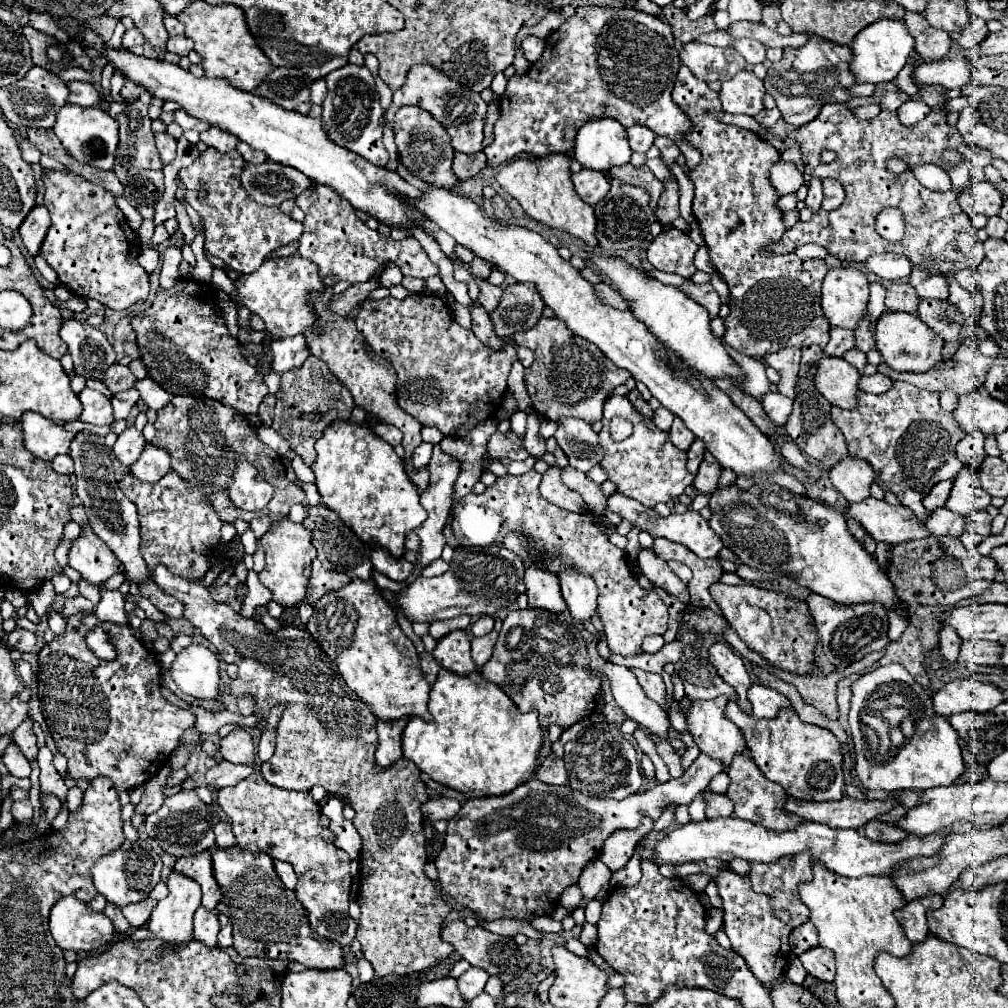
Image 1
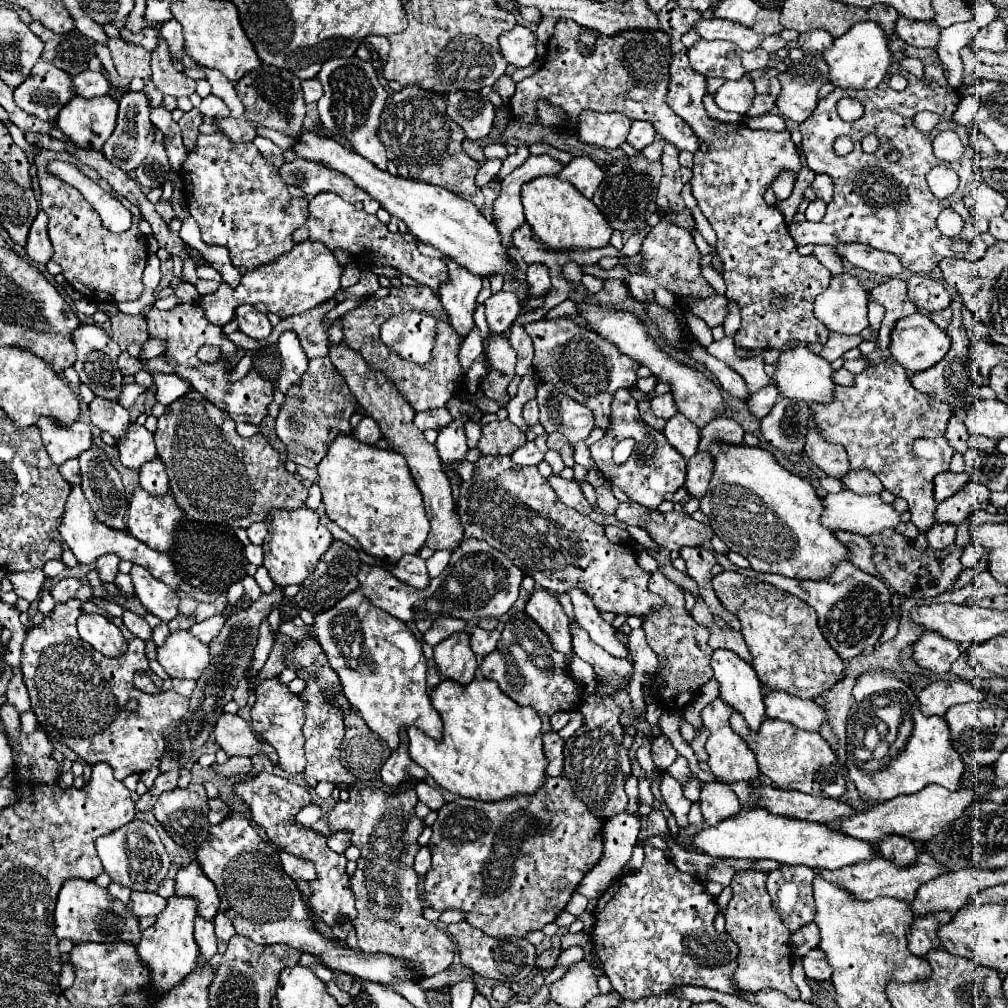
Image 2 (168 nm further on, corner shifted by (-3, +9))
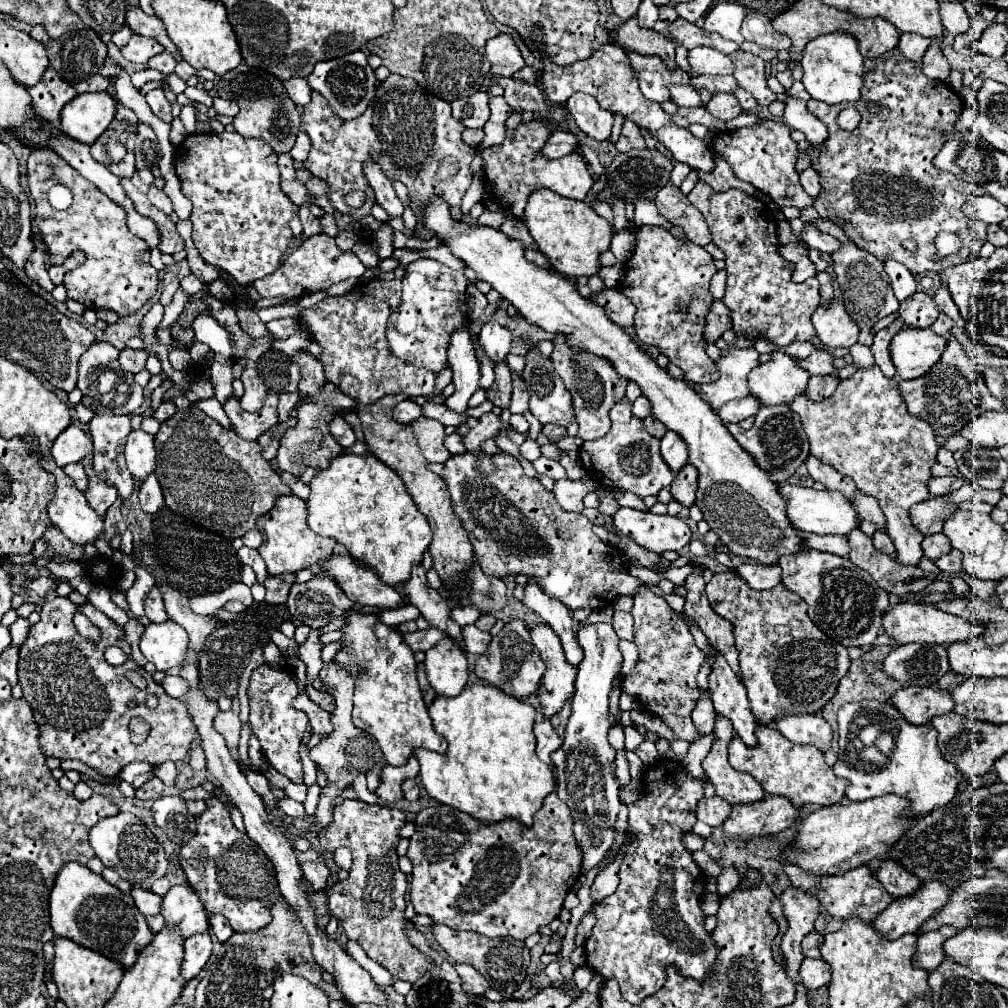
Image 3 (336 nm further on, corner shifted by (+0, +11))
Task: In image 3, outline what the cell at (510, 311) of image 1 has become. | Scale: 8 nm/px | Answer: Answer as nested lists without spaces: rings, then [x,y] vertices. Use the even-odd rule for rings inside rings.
[[[528,249],[526,251],[526,259],[530,261],[530,263],[534,263],[536,267],[542,267],[542,269],[550,269],[550,263],[548,263],[548,259],[540,253],[540,251],[536,251],[536,249]]]

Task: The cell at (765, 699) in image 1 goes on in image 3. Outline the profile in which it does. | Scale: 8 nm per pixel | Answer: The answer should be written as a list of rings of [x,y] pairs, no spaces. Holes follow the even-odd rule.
[[[786,713],[776,719],[778,731],[794,743],[816,745],[826,751],[832,741],[830,723],[820,713]]]

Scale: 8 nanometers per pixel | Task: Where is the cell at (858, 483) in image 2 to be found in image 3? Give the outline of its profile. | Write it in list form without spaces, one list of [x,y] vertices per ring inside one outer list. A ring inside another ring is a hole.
[[[856,491],[854,495],[854,505],[860,513],[862,519],[866,521],[872,521],[876,527],[886,527],[886,519],[884,519],[884,513],[876,501],[876,497],[870,497],[870,495],[864,495],[862,491]]]

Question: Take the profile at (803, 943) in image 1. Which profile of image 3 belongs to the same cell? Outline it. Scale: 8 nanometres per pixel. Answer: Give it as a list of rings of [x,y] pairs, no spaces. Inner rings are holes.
[[[814,931],[808,933],[808,935],[802,939],[802,953],[804,953],[804,957],[812,957],[812,959],[818,959],[818,957],[820,957],[820,949],[818,949],[820,939],[822,939],[822,937],[818,937]]]

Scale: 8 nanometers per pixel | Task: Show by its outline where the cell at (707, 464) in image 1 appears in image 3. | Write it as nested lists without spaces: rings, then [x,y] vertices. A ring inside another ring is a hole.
[[[688,463],[676,473],[670,485],[670,493],[678,503],[690,507],[696,499],[696,487],[698,487],[698,469],[694,469],[694,465]]]

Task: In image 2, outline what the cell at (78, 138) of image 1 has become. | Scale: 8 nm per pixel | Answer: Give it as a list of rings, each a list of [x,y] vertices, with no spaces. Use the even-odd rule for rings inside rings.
[[[109,95],[85,99],[73,97],[57,115],[61,131],[81,149],[101,151],[105,139],[113,133],[117,119],[117,101]]]

